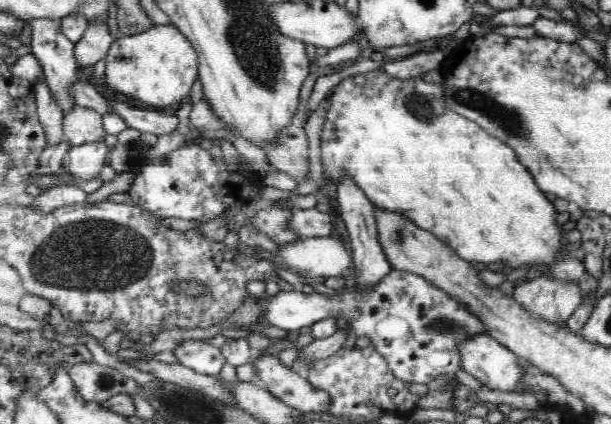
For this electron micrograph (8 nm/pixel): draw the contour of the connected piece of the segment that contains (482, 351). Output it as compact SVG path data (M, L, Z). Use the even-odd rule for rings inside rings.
M487 333L461 340L461 367L491 390L520 393L518 357Z

